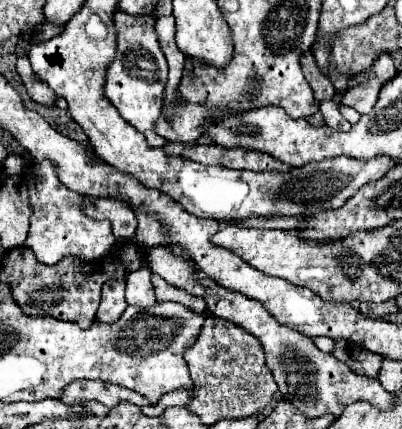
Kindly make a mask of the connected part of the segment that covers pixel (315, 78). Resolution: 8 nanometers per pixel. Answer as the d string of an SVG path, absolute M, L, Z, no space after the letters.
M304 52L304 56L300 58L300 64L302 64L302 72L304 72L308 84L314 90L314 98L318 102L332 100L334 94L336 94L336 90L332 88L332 82L318 70L318 66L316 66L316 62L314 62L314 58L312 58L310 52Z

